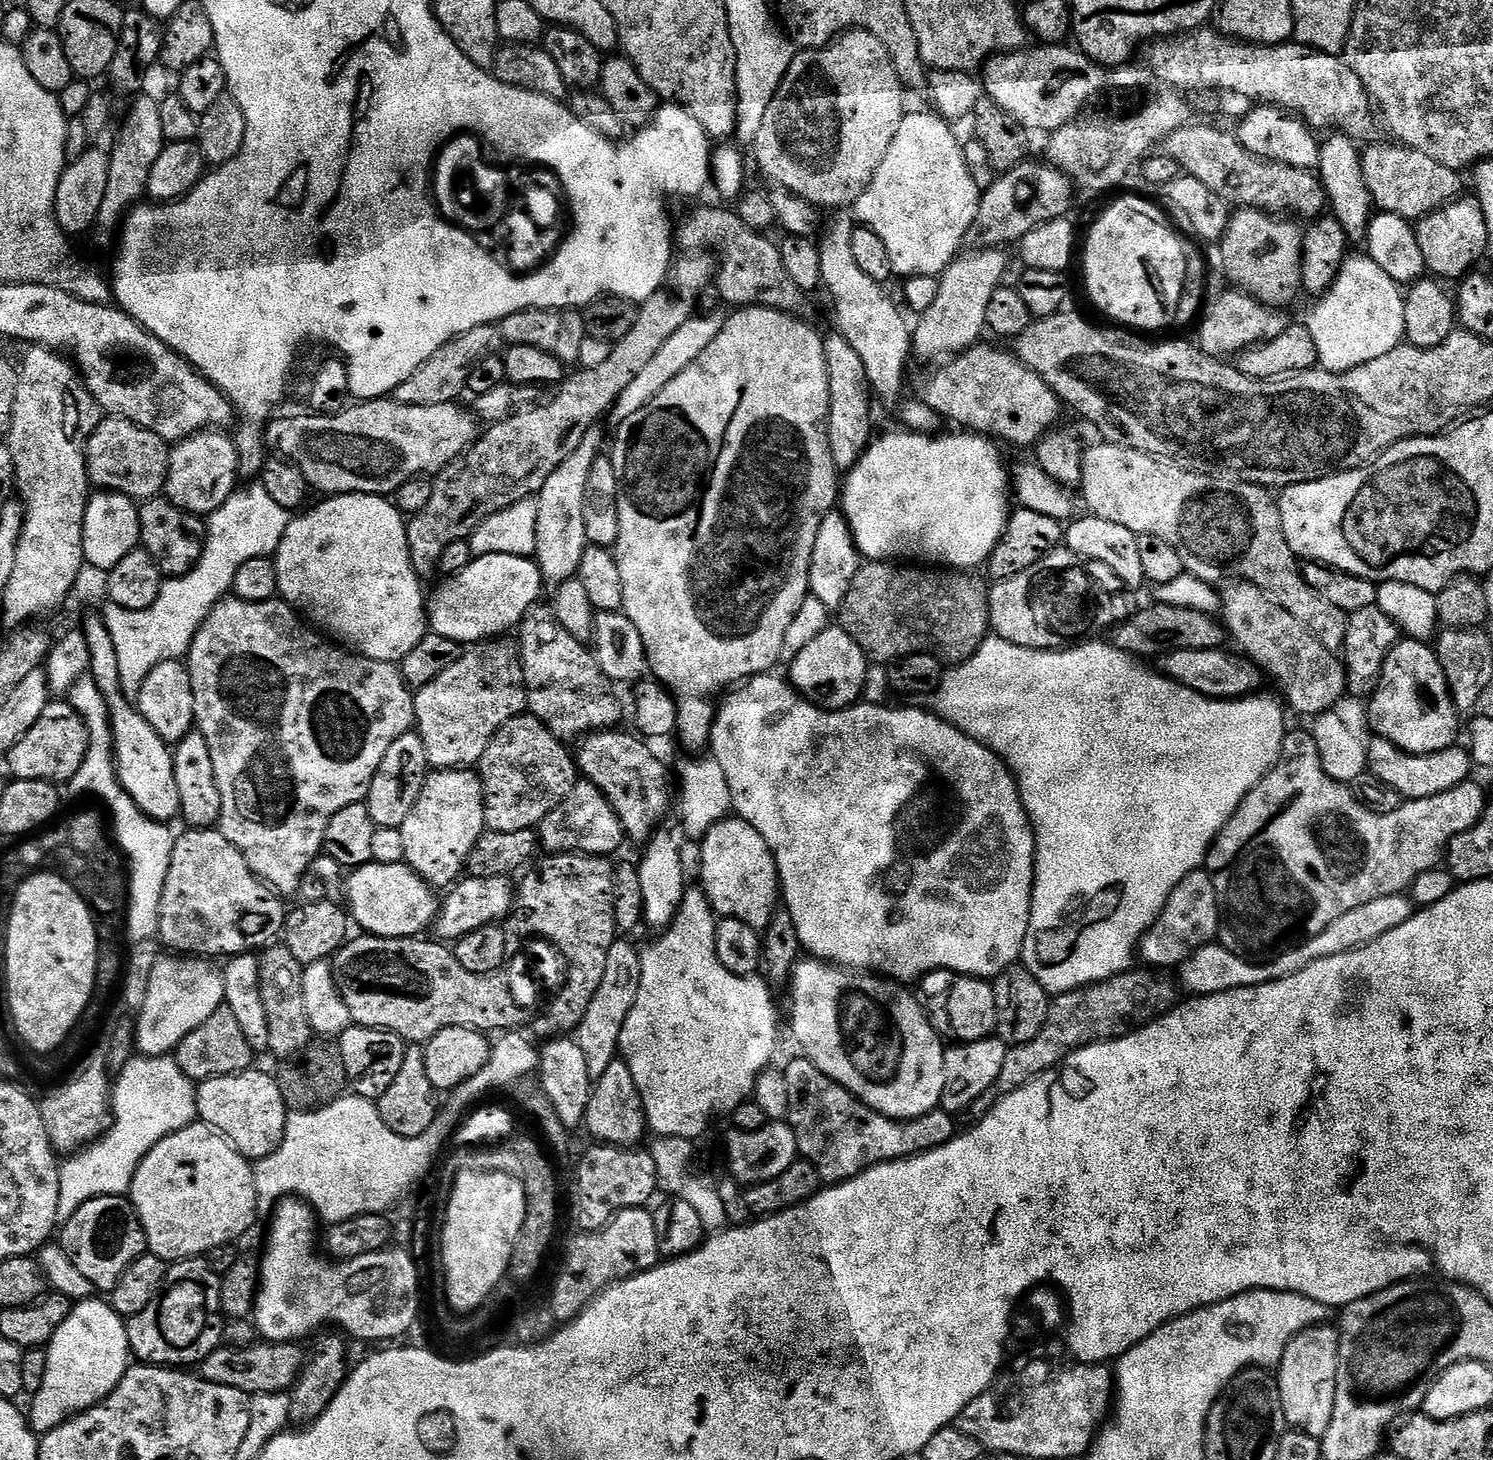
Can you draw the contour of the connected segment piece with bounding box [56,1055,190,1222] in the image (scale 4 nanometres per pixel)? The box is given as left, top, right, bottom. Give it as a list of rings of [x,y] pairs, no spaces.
[[[171,1055],[129,1059],[119,1069],[110,1088],[110,1123],[100,1139],[87,1148],[69,1155],[59,1165],[57,1221],[69,1220],[86,1202],[103,1196],[124,1196],[136,1168],[152,1149],[152,1120],[168,1120],[172,1116],[172,1096],[184,1096],[190,1087],[186,1074]]]

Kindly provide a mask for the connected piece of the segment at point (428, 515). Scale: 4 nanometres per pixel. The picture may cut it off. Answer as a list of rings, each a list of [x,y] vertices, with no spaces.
[[[711,251],[690,252],[673,259],[662,286],[650,298],[646,298],[639,305],[640,313],[638,322],[634,322],[634,330],[622,338],[622,342],[611,345],[611,352],[606,362],[600,363],[593,369],[580,368],[567,377],[555,389],[556,397],[549,404],[541,403],[539,406],[529,407],[527,410],[517,411],[509,415],[507,419],[493,423],[483,429],[482,435],[476,443],[469,446],[454,462],[450,462],[443,468],[434,480],[434,494],[430,494],[430,502],[417,516],[407,521],[408,545],[410,546],[410,562],[414,566],[417,576],[427,578],[439,569],[439,560],[446,548],[451,543],[459,540],[467,541],[476,533],[478,526],[488,517],[506,510],[523,500],[531,500],[539,496],[542,486],[546,486],[546,478],[566,462],[566,458],[574,450],[578,450],[580,443],[586,438],[586,430],[597,427],[603,416],[611,413],[616,400],[638,378],[638,374],[658,354],[662,347],[677,330],[690,322],[697,315],[700,299],[707,294],[708,288],[713,287],[718,271],[718,260]]]

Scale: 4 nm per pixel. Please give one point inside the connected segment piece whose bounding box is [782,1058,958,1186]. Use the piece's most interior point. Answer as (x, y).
(835, 1132)

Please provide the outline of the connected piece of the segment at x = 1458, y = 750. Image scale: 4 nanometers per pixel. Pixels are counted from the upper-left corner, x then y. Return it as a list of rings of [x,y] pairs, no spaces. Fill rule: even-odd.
[[[1372,738],[1367,741],[1367,771],[1386,786],[1390,786],[1405,801],[1430,798],[1454,786],[1465,783],[1474,772],[1472,754],[1464,746],[1453,746],[1425,756],[1412,756],[1403,752],[1398,746],[1383,738]]]

